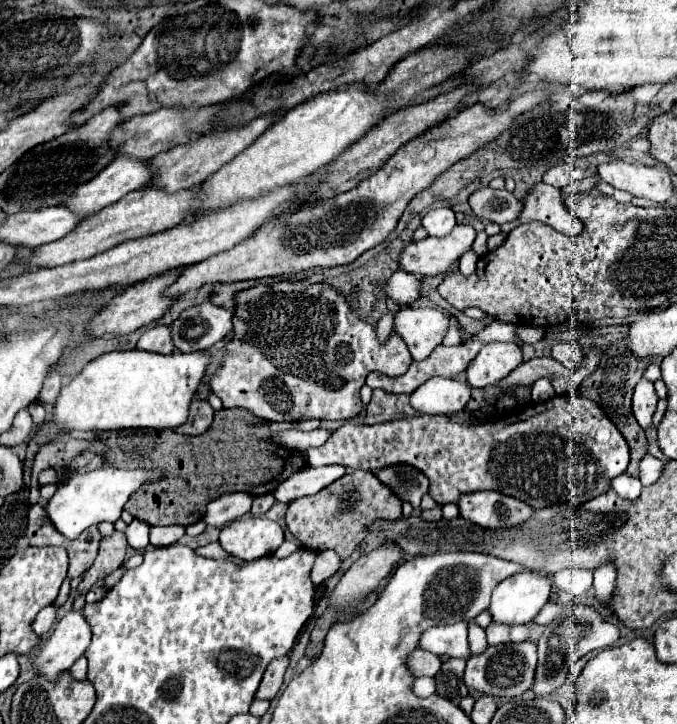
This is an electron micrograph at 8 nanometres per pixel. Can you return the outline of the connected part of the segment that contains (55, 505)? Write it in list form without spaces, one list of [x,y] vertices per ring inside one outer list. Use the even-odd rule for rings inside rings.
[[[102,465],[88,473],[74,473],[66,483],[58,487],[54,497],[48,501],[46,511],[54,527],[64,537],[76,539],[90,525],[98,525],[102,521],[118,521],[128,497],[144,483],[158,483],[158,479],[164,479],[162,469],[116,469]]]

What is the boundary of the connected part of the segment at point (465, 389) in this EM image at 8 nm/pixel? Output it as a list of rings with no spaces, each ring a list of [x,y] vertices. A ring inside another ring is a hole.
[[[432,377],[410,395],[416,411],[426,415],[452,415],[464,409],[470,401],[472,385],[466,381]]]

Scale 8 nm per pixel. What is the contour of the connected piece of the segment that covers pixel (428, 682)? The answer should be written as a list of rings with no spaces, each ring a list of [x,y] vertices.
[[[418,677],[418,679],[414,679],[412,691],[418,697],[430,697],[434,693],[434,679],[432,677]]]

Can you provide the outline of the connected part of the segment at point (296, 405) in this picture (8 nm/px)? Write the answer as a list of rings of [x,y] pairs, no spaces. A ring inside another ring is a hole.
[[[278,281],[278,283],[272,283],[272,285],[256,285],[252,289],[244,289],[244,291],[238,291],[234,295],[234,303],[236,303],[236,309],[234,309],[234,317],[232,317],[232,339],[226,343],[226,351],[224,351],[224,357],[222,357],[222,365],[218,367],[218,371],[212,375],[210,379],[210,389],[214,395],[218,395],[224,403],[226,409],[232,409],[232,407],[242,407],[242,409],[248,409],[250,413],[254,413],[256,417],[260,419],[266,419],[266,421],[302,421],[302,419],[338,419],[338,421],[346,421],[346,419],[352,419],[356,417],[360,411],[362,411],[362,399],[360,399],[360,389],[362,385],[366,383],[366,377],[368,373],[376,371],[376,373],[382,373],[382,375],[388,375],[388,377],[398,377],[398,375],[404,375],[408,371],[408,365],[412,363],[412,355],[408,351],[408,345],[404,343],[404,339],[400,339],[394,331],[390,333],[390,337],[380,343],[378,339],[378,329],[376,325],[368,323],[366,317],[362,317],[360,313],[356,313],[346,297],[332,285],[326,285],[326,283],[306,283],[306,281]]]

